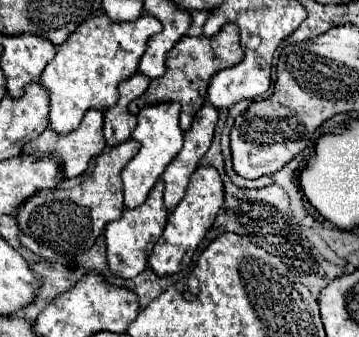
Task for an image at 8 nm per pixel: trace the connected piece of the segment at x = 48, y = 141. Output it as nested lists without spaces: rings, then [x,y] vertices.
[[[90,109],[80,127],[68,135],[58,135],[54,133],[50,127],[34,141],[28,141],[22,149],[24,155],[58,155],[60,159],[60,165],[62,165],[62,171],[64,171],[64,177],[66,179],[72,179],[72,177],[78,177],[80,173],[84,173],[90,165],[90,159],[100,155],[106,147],[106,141],[104,141],[104,135],[102,135],[102,111],[100,109]]]

